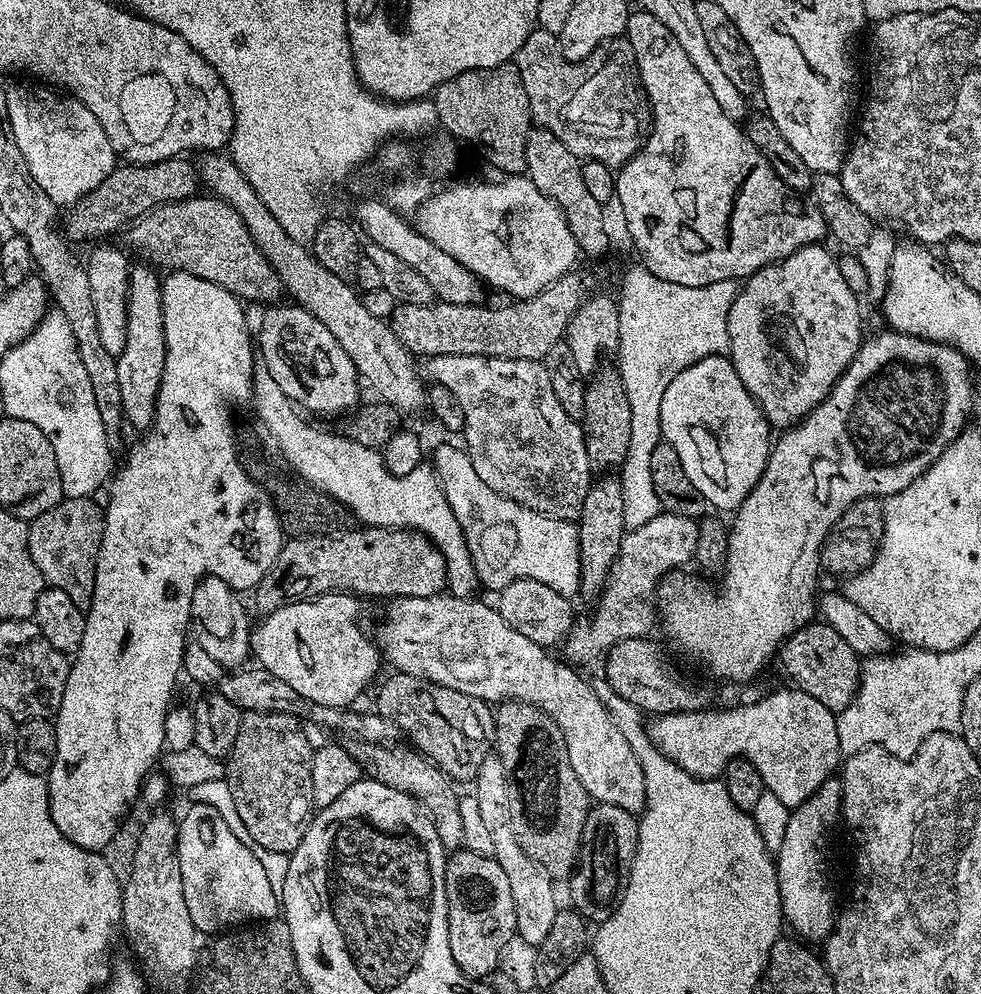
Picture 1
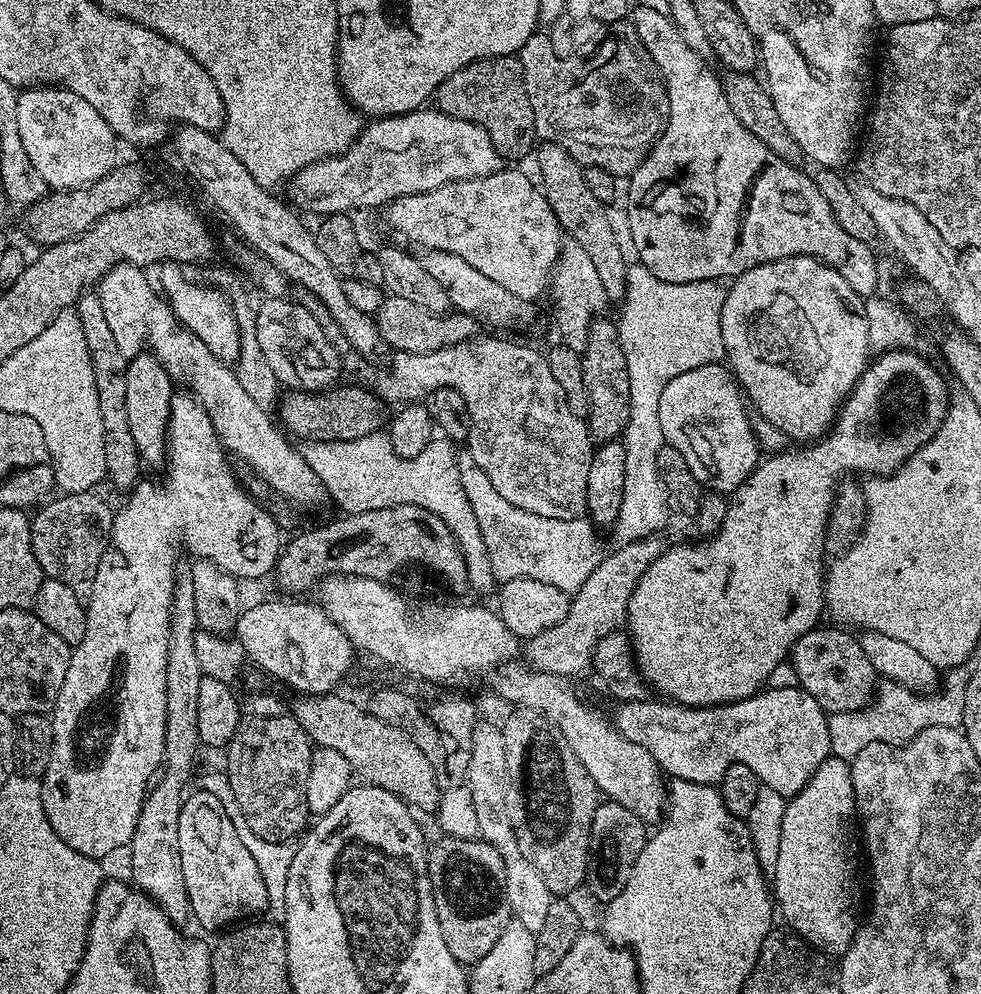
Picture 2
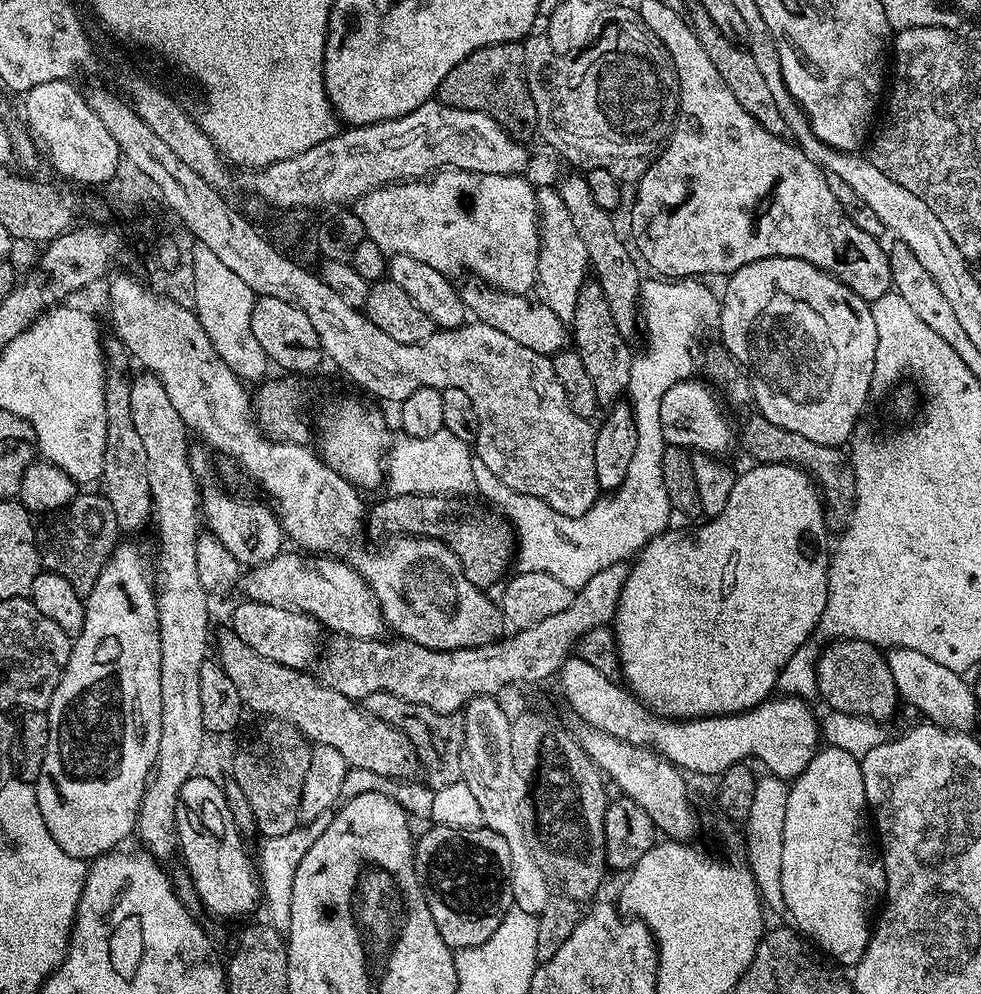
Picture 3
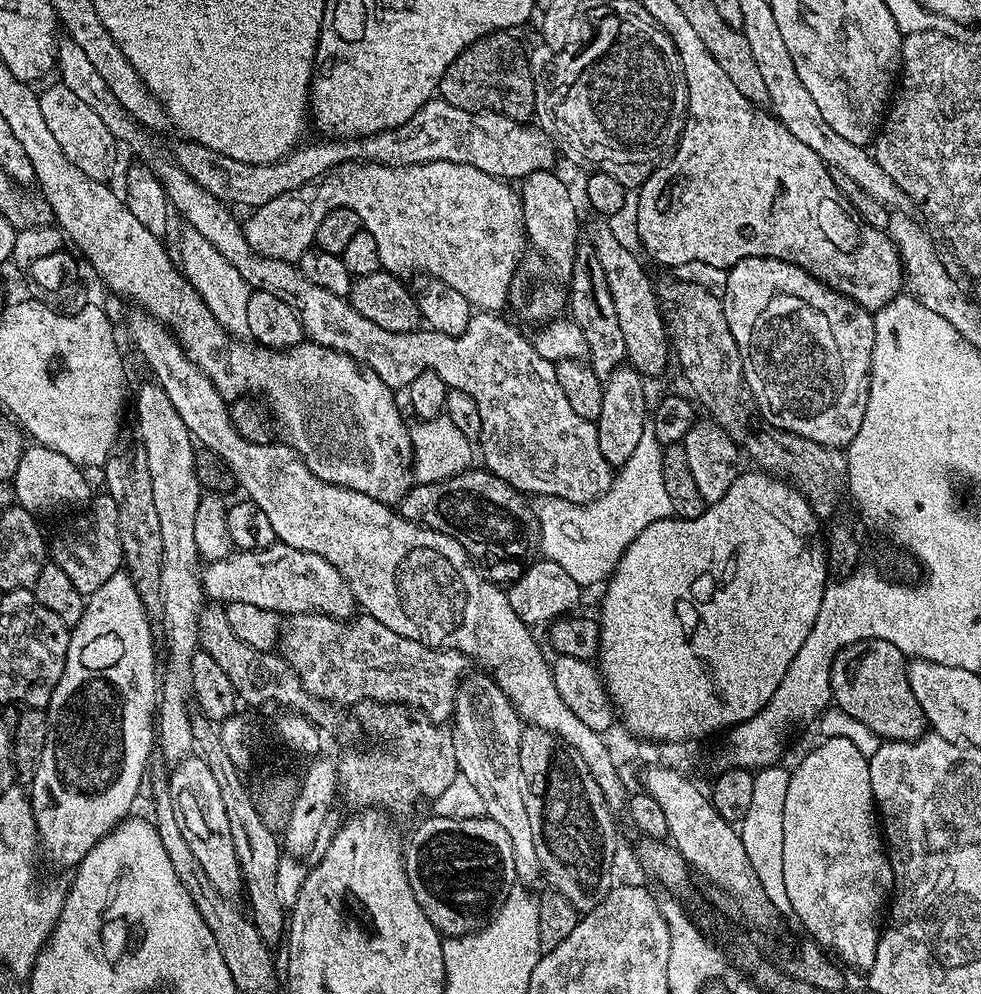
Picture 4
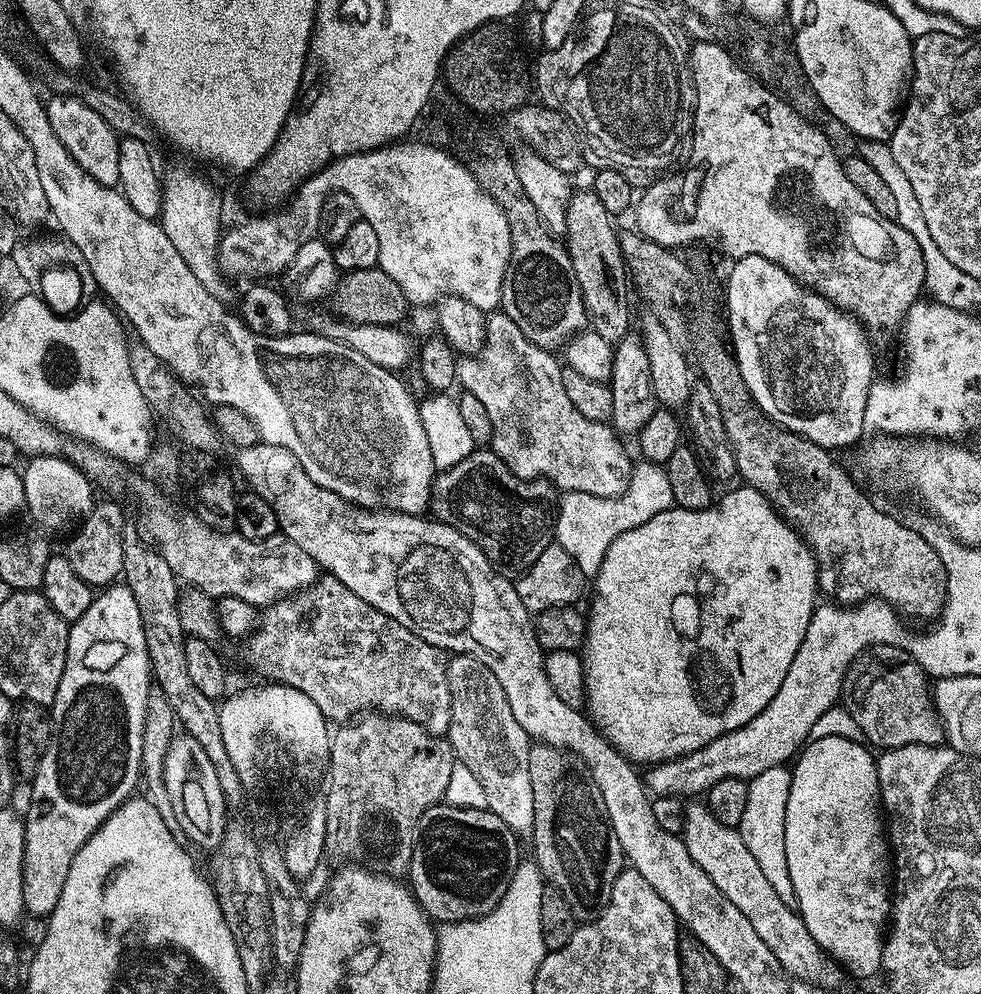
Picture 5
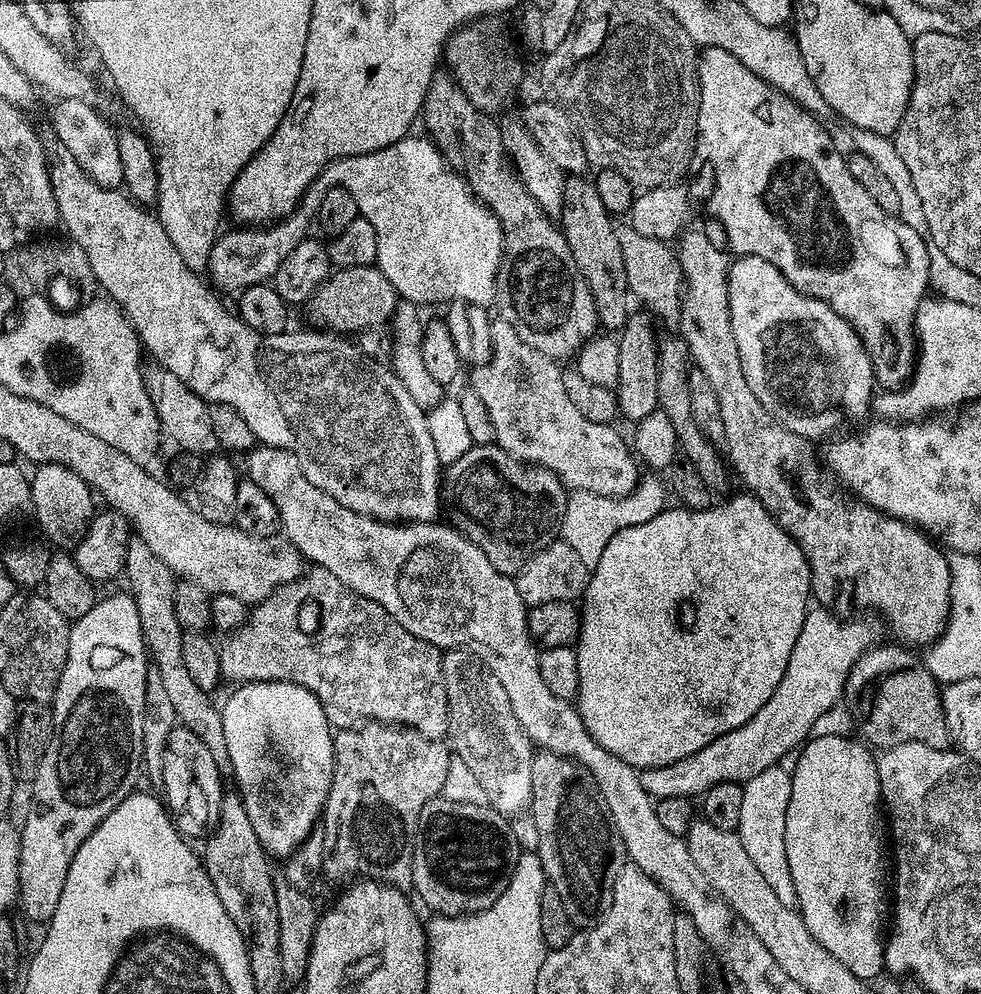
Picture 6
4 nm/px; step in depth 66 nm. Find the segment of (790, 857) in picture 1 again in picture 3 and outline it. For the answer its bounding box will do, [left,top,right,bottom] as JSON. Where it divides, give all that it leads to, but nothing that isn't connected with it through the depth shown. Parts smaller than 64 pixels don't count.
[784,746,886,966]

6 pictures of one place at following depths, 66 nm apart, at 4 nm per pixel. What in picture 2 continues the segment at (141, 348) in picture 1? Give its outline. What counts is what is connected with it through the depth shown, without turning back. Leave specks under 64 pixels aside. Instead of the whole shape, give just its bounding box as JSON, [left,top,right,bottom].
[126,350,174,468]

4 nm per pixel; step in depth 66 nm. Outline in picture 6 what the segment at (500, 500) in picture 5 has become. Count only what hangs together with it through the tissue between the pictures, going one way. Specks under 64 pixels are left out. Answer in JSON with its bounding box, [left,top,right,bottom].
[442,443,570,577]

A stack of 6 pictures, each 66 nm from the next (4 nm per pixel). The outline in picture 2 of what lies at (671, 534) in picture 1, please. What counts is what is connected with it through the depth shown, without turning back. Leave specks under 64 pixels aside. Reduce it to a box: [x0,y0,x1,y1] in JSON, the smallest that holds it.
[522,535,660,678]

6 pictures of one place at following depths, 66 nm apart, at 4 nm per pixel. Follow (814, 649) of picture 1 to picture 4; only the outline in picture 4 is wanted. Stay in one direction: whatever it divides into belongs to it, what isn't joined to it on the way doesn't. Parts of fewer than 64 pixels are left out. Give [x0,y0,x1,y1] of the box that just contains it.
[830,640,930,742]

